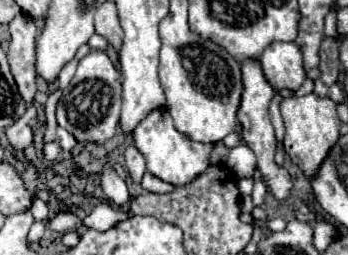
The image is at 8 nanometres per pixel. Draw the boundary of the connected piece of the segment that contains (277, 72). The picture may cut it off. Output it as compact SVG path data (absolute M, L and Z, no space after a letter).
M273 42L261 54L259 62L263 66L265 78L275 90L299 90L307 78L303 68L303 52L295 42Z

